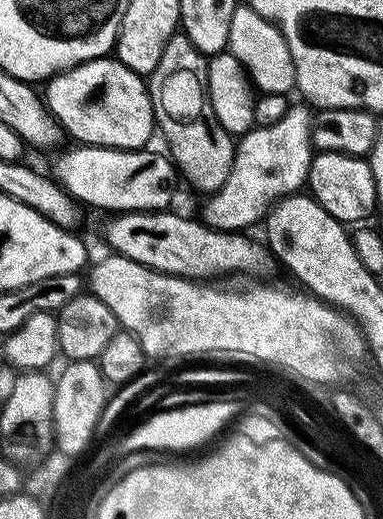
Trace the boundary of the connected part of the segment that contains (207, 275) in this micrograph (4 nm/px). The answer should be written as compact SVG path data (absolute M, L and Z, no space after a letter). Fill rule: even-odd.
M161 212L156 216L138 216L135 214L119 214L112 219L113 223L105 230L105 238L109 241L109 246L114 255L135 260L135 264L143 264L160 274L170 274L176 278L187 278L190 282L202 284L212 283L213 278L225 278L228 274L257 274L253 276L265 276L275 267L275 259L264 245L261 246L251 239L245 238L244 233L225 233L213 230L203 224L202 221L192 222L189 218L184 218L181 214L174 212Z

